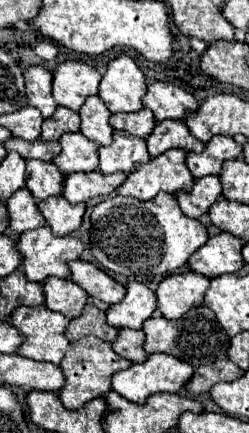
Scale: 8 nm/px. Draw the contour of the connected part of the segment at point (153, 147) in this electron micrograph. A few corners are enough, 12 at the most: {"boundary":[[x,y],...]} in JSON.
{"boundary":[[180,120],[158,122],[148,136],[150,156],[160,156],[170,148],[202,152]]}

